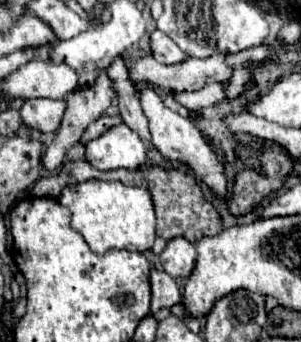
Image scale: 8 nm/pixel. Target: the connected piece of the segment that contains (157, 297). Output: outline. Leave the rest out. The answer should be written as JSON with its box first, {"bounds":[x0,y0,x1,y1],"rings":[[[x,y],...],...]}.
{"bounds":[149,268,181,314],"rings":[[[153,268],[149,276],[149,284],[151,284],[151,314],[155,314],[161,308],[171,308],[173,304],[181,302],[179,286],[167,272]]]}

